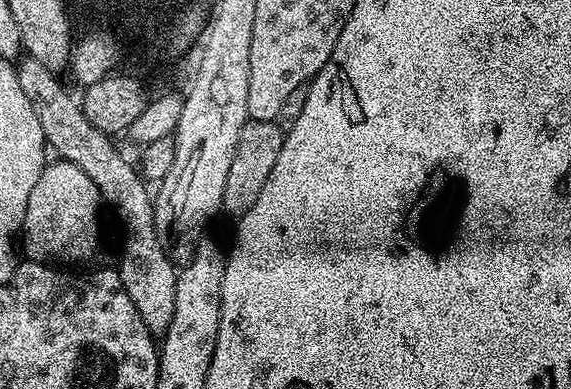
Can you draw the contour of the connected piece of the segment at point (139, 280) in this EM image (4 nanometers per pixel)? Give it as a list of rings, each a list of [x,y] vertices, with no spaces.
[[[24,56],[18,62],[16,68],[17,83],[21,83],[21,91],[25,91],[29,103],[33,103],[33,111],[37,114],[37,119],[41,123],[43,137],[49,143],[53,143],[60,158],[85,171],[89,179],[99,192],[99,200],[104,206],[111,208],[111,213],[115,216],[115,221],[119,224],[119,265],[117,272],[129,299],[133,299],[133,307],[137,307],[137,315],[149,327],[152,335],[162,335],[166,333],[169,323],[173,323],[173,299],[177,295],[177,266],[169,259],[169,255],[161,247],[159,236],[155,230],[155,206],[152,194],[147,194],[148,182],[143,179],[140,170],[130,165],[121,154],[115,150],[115,145],[108,134],[97,131],[86,119],[83,118],[83,109],[78,100],[71,98],[71,93],[58,81],[56,70],[45,67],[45,63],[37,63],[37,59]]]

